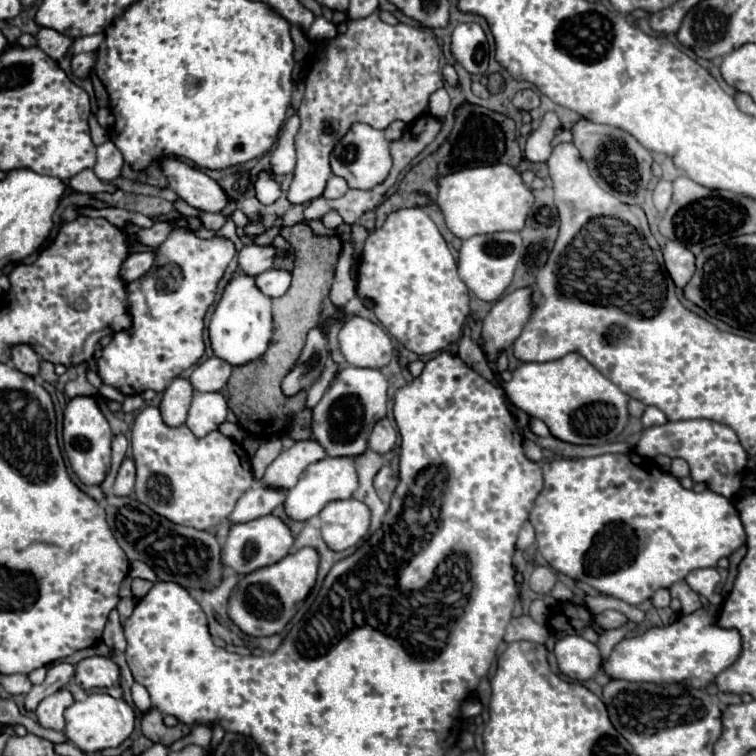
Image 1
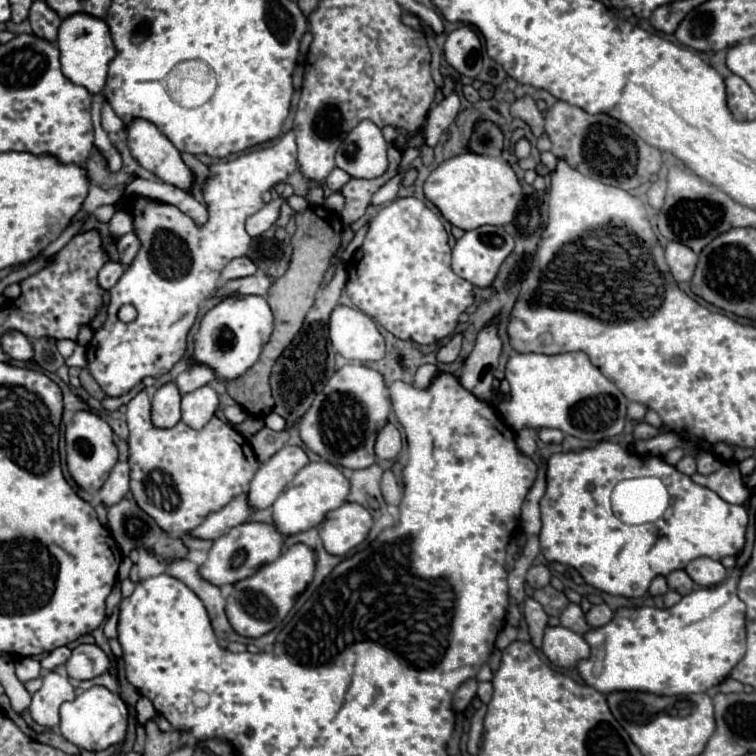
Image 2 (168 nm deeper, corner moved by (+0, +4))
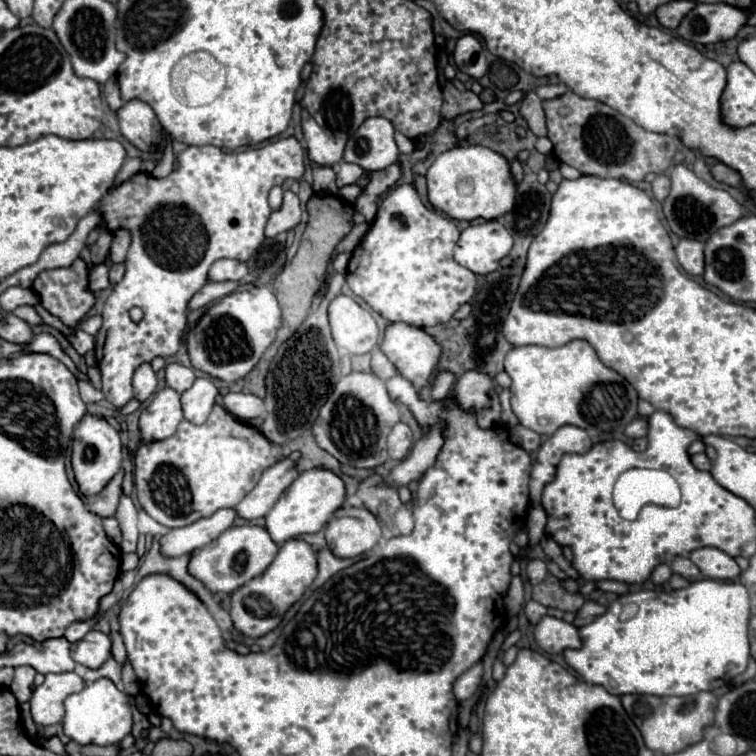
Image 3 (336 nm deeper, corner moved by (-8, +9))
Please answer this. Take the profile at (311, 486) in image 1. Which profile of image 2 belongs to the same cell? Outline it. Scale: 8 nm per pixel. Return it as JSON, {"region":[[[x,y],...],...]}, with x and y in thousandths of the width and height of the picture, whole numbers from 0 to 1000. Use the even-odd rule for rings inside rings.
{"region":[[[410,611],[389,630],[384,643],[378,643],[378,648],[362,664],[360,669],[362,696],[368,698],[370,706],[378,709],[418,698],[437,675],[458,664],[460,651],[463,651],[463,635],[455,627],[455,619],[442,616],[437,611]]]}

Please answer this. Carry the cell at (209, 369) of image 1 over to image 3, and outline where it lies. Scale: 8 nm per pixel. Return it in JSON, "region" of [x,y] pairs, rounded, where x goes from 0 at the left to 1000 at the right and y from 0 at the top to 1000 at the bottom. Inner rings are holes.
{"region":[[[235,480],[220,483],[220,512],[230,515],[233,520],[246,517],[257,507],[257,501],[259,501],[259,496],[251,485],[243,485]]]}

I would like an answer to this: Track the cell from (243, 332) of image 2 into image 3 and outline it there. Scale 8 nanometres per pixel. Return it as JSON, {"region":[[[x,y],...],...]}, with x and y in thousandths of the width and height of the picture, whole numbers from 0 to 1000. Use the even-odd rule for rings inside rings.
{"region":[[[328,380],[310,385],[275,406],[259,433],[249,438],[246,459],[254,485],[299,507],[315,504],[325,499],[344,478],[347,467],[362,451],[370,427],[370,403],[357,380]]]}

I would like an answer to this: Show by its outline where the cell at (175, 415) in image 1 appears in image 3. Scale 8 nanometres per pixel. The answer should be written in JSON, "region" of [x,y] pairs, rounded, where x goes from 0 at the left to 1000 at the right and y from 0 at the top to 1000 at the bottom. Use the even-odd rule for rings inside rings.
{"region":[[[225,512],[212,515],[198,528],[196,538],[190,538],[185,546],[185,557],[183,557],[185,583],[204,586],[228,578],[241,554],[243,549],[238,536],[238,522]]]}

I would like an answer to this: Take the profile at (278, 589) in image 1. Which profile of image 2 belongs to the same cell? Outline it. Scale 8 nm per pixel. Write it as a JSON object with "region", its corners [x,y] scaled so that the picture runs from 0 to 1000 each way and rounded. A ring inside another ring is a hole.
{"region":[[[389,720],[381,728],[376,728],[368,741],[347,749],[331,765],[312,770],[299,796],[299,812],[310,833],[315,833],[315,839],[325,844],[344,844],[362,833],[386,807],[392,788],[399,786],[405,775],[413,770],[415,757],[418,757],[415,730],[405,720]]]}

